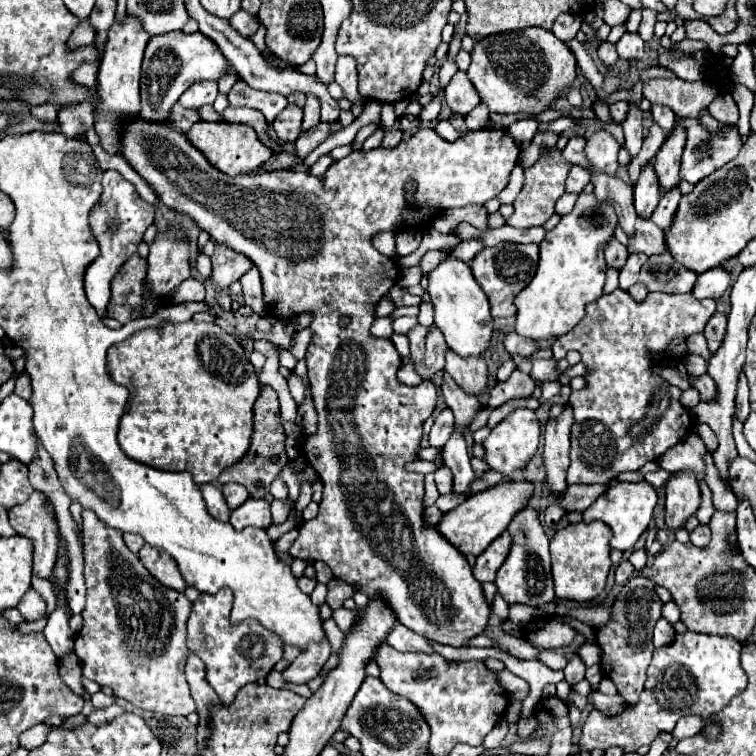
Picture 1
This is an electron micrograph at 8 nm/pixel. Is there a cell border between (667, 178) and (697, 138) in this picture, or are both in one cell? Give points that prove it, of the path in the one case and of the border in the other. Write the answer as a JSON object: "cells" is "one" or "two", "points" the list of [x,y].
{"cells":"two","points":[[681,179],[679,171],[681,166],[682,154],[687,140],[687,132],[686,128],[684,128],[683,125],[683,118]]}

